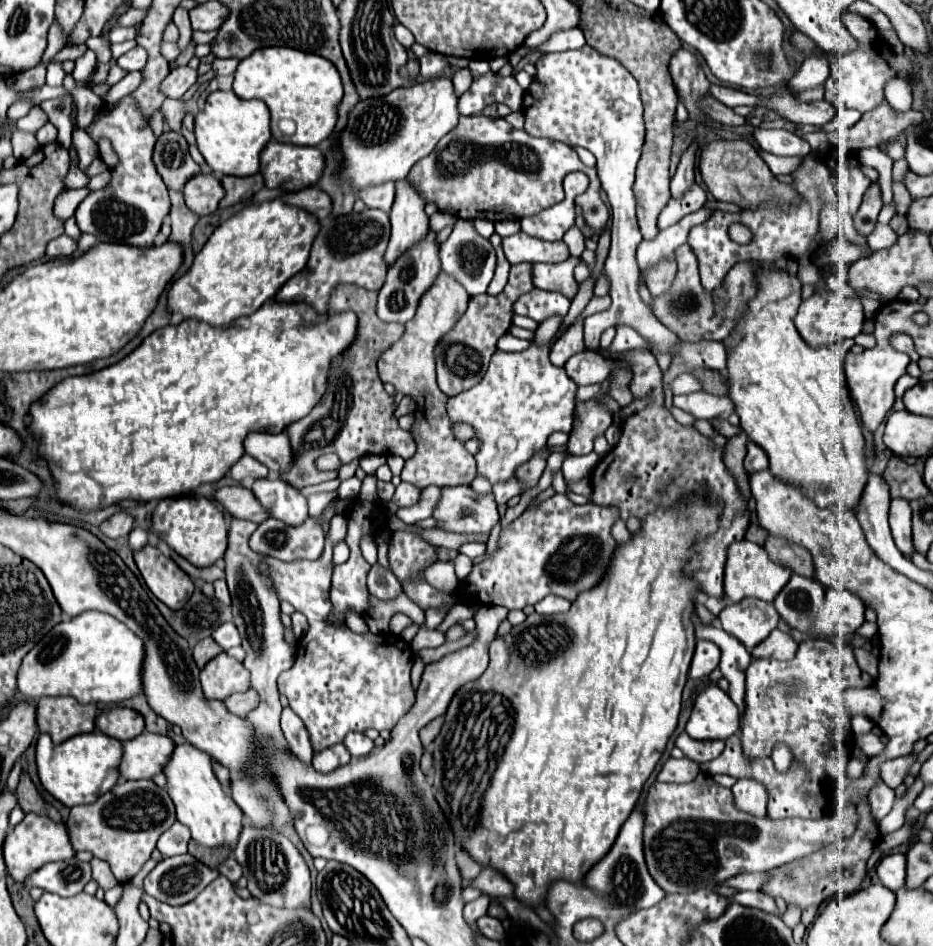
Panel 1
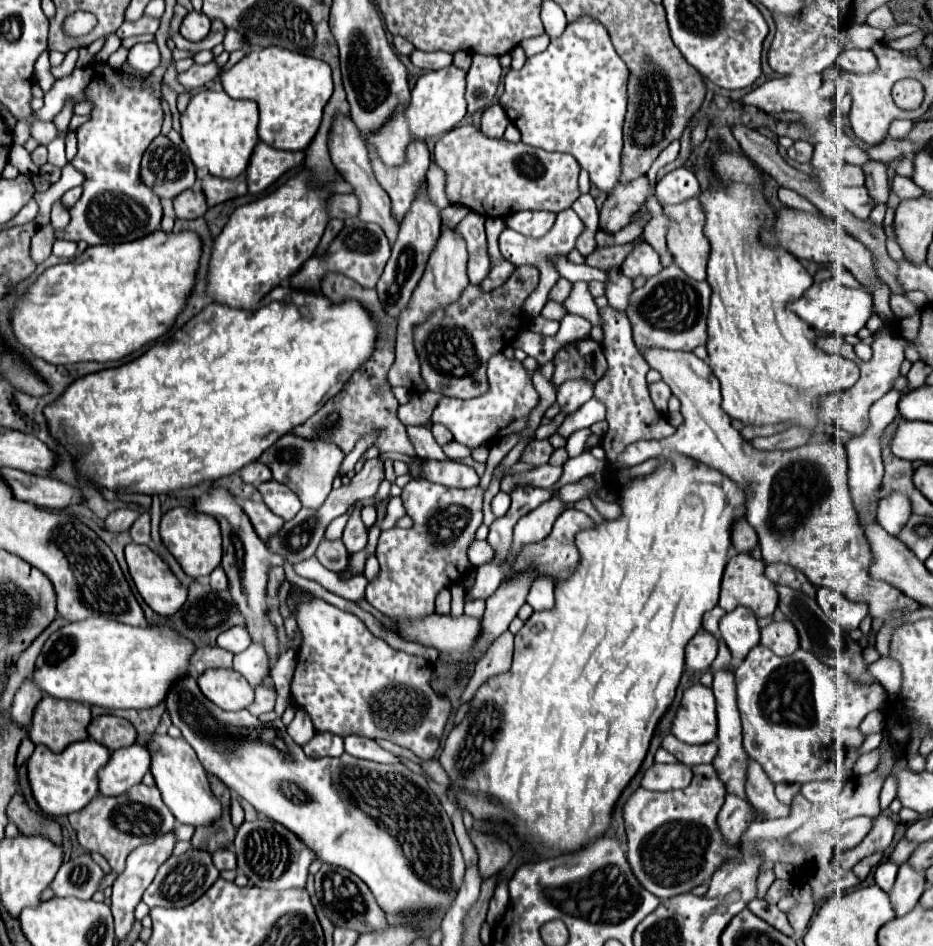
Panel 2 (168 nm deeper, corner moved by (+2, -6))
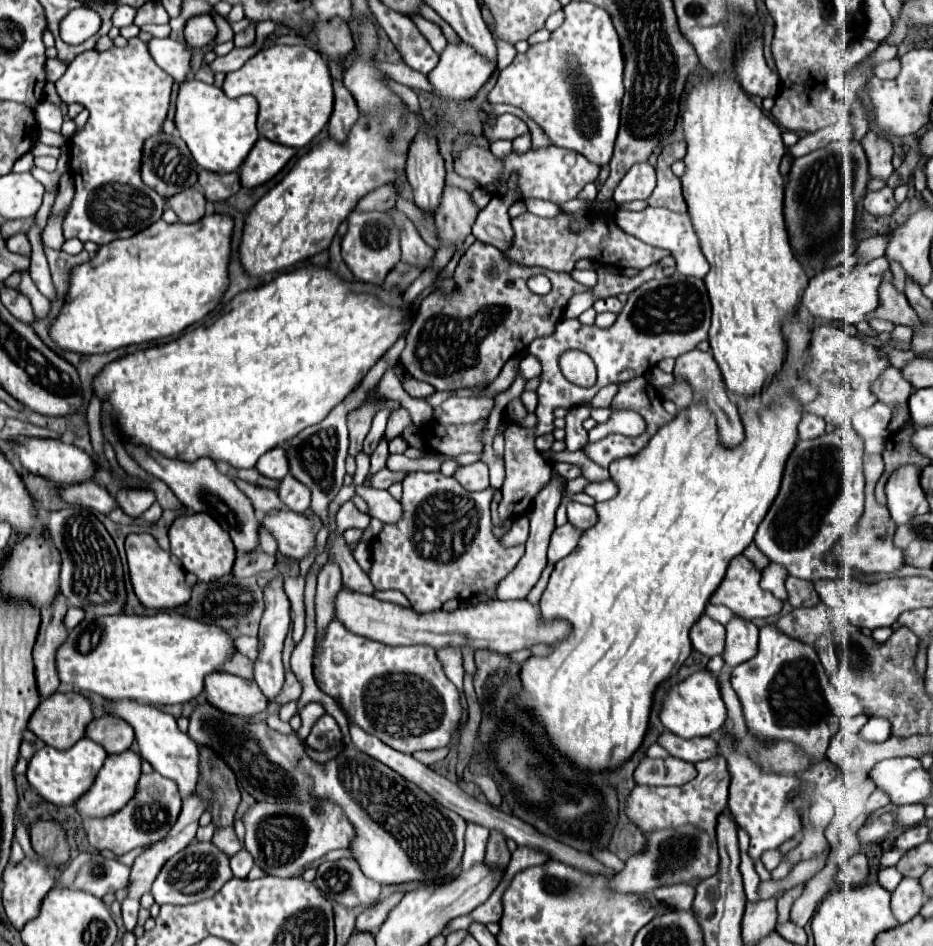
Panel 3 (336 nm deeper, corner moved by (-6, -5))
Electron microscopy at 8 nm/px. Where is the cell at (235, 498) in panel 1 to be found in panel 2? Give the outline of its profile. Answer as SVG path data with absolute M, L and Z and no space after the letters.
M246 501L242 505L244 513L250 517L256 533L260 535L262 541L268 539L268 535L274 535L276 529L280 529L284 525L284 519L280 519L278 515L274 515L264 503L254 503L254 501Z

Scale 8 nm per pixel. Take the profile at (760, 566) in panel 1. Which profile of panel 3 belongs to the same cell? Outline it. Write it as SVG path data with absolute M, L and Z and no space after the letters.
M736 556L726 568L724 580L710 596L710 604L724 604L746 620L778 614L782 610L782 600L762 590L760 578L760 572L746 556Z

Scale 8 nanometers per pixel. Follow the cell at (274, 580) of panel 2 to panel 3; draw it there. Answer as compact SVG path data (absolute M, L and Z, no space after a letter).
M260 524L260 528L258 528L258 542L260 542L260 548L264 550L264 552L268 552L268 554L276 554L278 552L278 546L276 546L276 540L274 540L274 536L272 536L272 532L268 530L268 528L264 528L264 524Z

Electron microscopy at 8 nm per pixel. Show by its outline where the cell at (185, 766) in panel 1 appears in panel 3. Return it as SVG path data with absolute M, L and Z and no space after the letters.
M128 698L106 700L104 710L110 716L118 716L118 718L126 720L134 728L140 756L144 760L148 760L156 772L174 780L180 788L182 798L196 792L196 784L198 784L198 744L188 734L178 730L176 718L172 714L162 712L156 706L136 702L136 700L128 700Z

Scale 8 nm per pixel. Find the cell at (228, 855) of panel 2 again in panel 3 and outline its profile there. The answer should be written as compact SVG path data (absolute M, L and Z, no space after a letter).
M226 826L226 828L218 828L212 836L212 842L214 846L218 846L224 854L228 856L234 856L242 846L234 834L234 826Z

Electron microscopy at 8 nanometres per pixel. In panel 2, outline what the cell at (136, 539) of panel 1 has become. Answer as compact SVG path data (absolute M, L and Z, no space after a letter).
M142 513L136 523L130 527L130 537L138 545L150 543L150 513Z

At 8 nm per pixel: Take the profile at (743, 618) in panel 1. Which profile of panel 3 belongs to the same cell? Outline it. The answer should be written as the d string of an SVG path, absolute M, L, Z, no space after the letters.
M732 618L726 624L726 646L724 646L724 662L734 668L758 652L758 628L750 620Z

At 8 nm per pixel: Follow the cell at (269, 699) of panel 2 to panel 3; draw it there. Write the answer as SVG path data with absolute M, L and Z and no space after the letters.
M288 672L288 674L286 674L286 684L284 684L282 692L276 696L274 702L278 702L278 704L288 704L288 702L292 702L292 700L298 700L300 694L302 694L302 684L298 682L298 678L296 678L292 672Z

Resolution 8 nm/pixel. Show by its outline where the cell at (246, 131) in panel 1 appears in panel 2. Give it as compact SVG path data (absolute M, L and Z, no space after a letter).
M202 89L190 99L190 105L180 117L182 139L190 151L190 159L198 169L208 169L210 175L236 179L246 173L250 155L260 141L258 137L258 107L252 101L236 101L224 91Z

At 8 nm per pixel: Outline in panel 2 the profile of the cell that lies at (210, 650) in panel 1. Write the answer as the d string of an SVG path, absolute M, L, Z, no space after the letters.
M202 647L196 649L194 655L190 657L190 667L202 675L210 667L232 667L232 653L224 651L222 647Z

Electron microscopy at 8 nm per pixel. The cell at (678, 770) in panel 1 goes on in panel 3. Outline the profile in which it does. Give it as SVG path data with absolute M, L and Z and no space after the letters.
M644 756L634 770L636 784L656 784L656 786L682 786L696 778L694 764L680 758L648 758Z

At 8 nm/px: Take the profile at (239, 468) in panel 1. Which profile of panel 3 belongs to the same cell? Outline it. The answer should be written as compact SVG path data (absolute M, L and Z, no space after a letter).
M276 446L274 450L268 450L256 464L256 468L260 470L260 474L268 476L268 478L278 478L282 480L288 474L288 458L286 458L286 450L282 446Z

